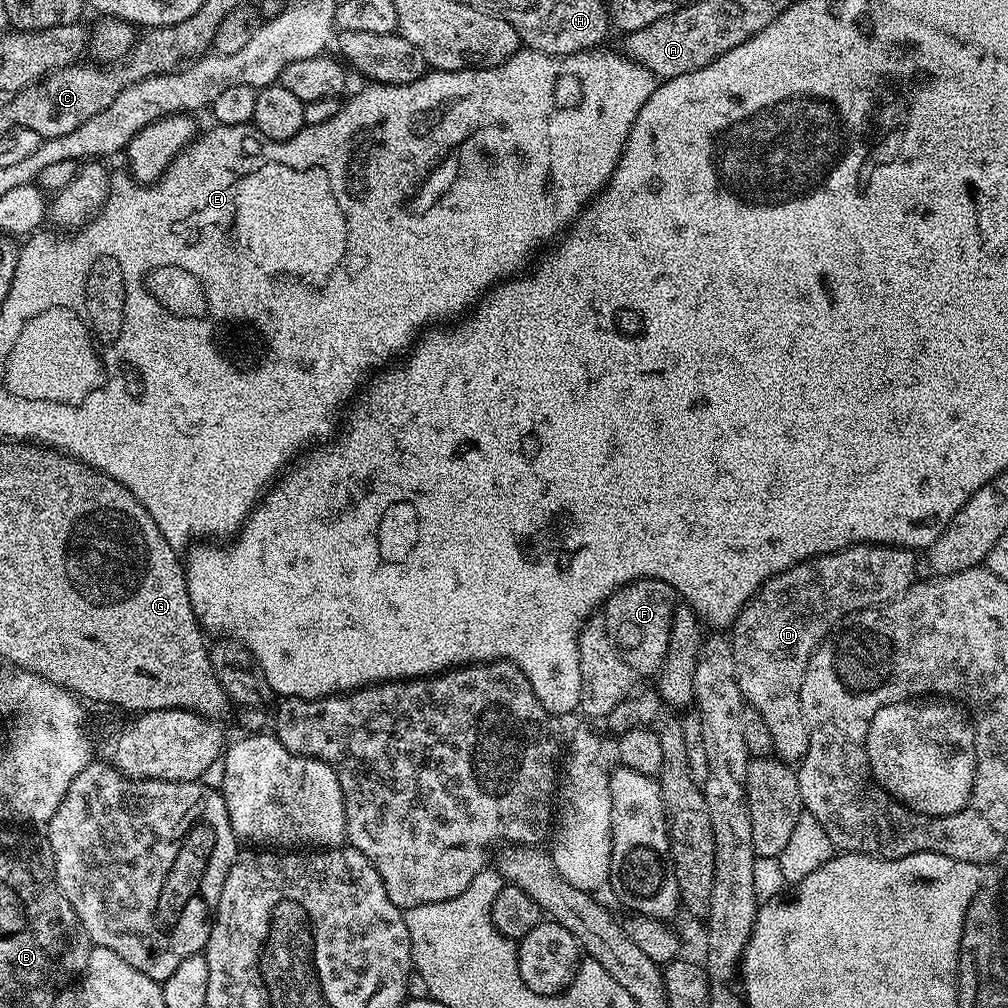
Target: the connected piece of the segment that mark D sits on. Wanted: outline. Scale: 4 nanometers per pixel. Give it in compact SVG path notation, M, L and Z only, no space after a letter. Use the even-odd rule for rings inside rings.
M851 544L837 552L812 556L770 577L736 615L736 621L730 626L730 639L740 693L754 710L758 710L758 714L762 714L766 727L770 729L770 738L774 738L773 753L785 764L795 765L806 754L808 731L802 718L800 691L812 653L820 641L826 639L828 633L851 612L888 604L915 584L918 579L916 556L913 549L895 548L893 544Z

